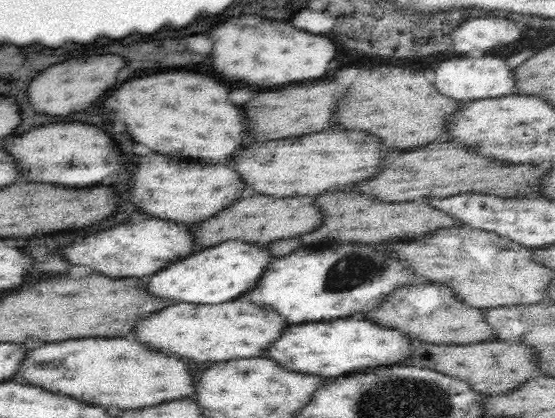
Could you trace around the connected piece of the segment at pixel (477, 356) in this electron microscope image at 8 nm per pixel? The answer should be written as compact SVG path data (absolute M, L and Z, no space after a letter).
M494 339L491 341L493 343L485 341L463 346L435 346L416 342L399 365L403 367L415 365L419 369L431 369L443 373L447 377L465 381L477 393L495 393L495 391L499 391L495 394L505 393L515 389L519 383L523 383L523 379L533 377L533 373L539 375L536 363L533 363L531 348L509 342L495 343Z

